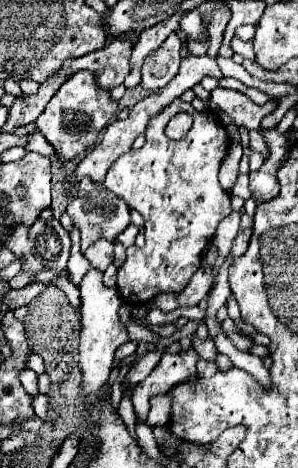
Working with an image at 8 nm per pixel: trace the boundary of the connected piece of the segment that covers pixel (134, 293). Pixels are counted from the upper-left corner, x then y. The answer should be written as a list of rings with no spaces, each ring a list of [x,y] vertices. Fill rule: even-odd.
[[[172,102],[160,116],[152,118],[146,130],[146,144],[140,150],[130,150],[128,154],[120,156],[116,164],[108,170],[106,176],[106,188],[114,192],[116,196],[124,198],[130,208],[138,210],[144,218],[144,234],[146,244],[142,248],[130,246],[126,250],[128,258],[118,268],[118,290],[126,304],[134,302],[146,302],[162,292],[182,292],[190,280],[190,276],[200,268],[202,252],[210,244],[214,230],[222,218],[226,218],[230,210],[230,194],[222,190],[222,186],[216,182],[216,160],[223,160],[229,148],[230,141],[222,124],[218,124],[218,118],[212,112],[196,112],[188,102]],[[176,110],[184,110],[192,114],[192,128],[182,140],[170,140],[166,138],[162,130],[162,122],[168,122],[176,114]]]

